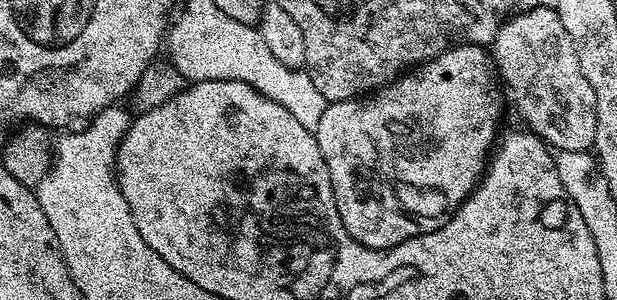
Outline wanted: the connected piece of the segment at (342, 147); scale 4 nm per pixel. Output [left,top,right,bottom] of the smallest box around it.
[313,45,503,249]

